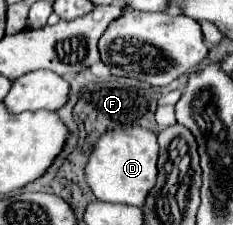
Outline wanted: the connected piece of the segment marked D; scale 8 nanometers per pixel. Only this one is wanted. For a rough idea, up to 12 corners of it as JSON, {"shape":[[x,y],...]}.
{"shape":[[112,129],[84,179],[94,197],[142,207],[156,183],[156,135]]}

